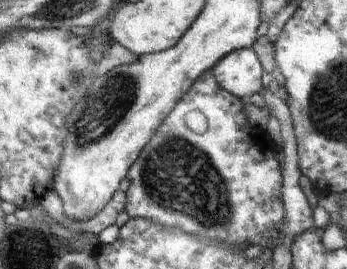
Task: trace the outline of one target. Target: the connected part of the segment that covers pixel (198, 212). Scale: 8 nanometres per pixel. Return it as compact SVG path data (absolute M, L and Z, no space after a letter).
M206 71L196 79L175 110L155 130L128 171L130 187L125 192L125 210L129 218L151 220L165 227L179 228L197 239L229 247L236 245L241 250L248 247L248 239L252 245L274 250L285 220L281 199L283 175L274 157L278 144L272 141L265 129L248 121L243 111L245 103L245 100L218 87L212 71Z

